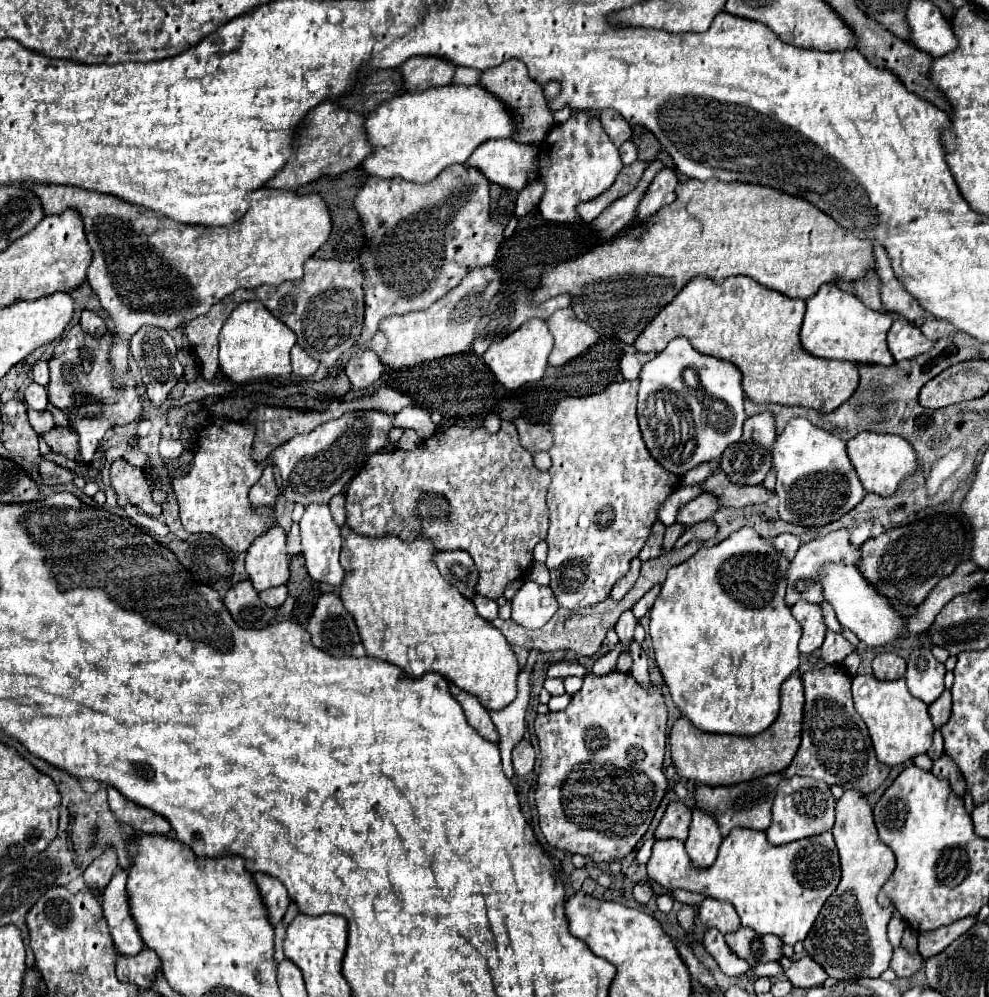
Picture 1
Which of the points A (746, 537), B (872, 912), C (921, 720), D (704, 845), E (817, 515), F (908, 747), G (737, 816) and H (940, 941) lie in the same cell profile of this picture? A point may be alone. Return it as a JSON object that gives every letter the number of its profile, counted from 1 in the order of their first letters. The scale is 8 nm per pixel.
{"A":1,"B":2,"C":3,"D":4,"E":5,"F":3,"G":6,"H":7}

